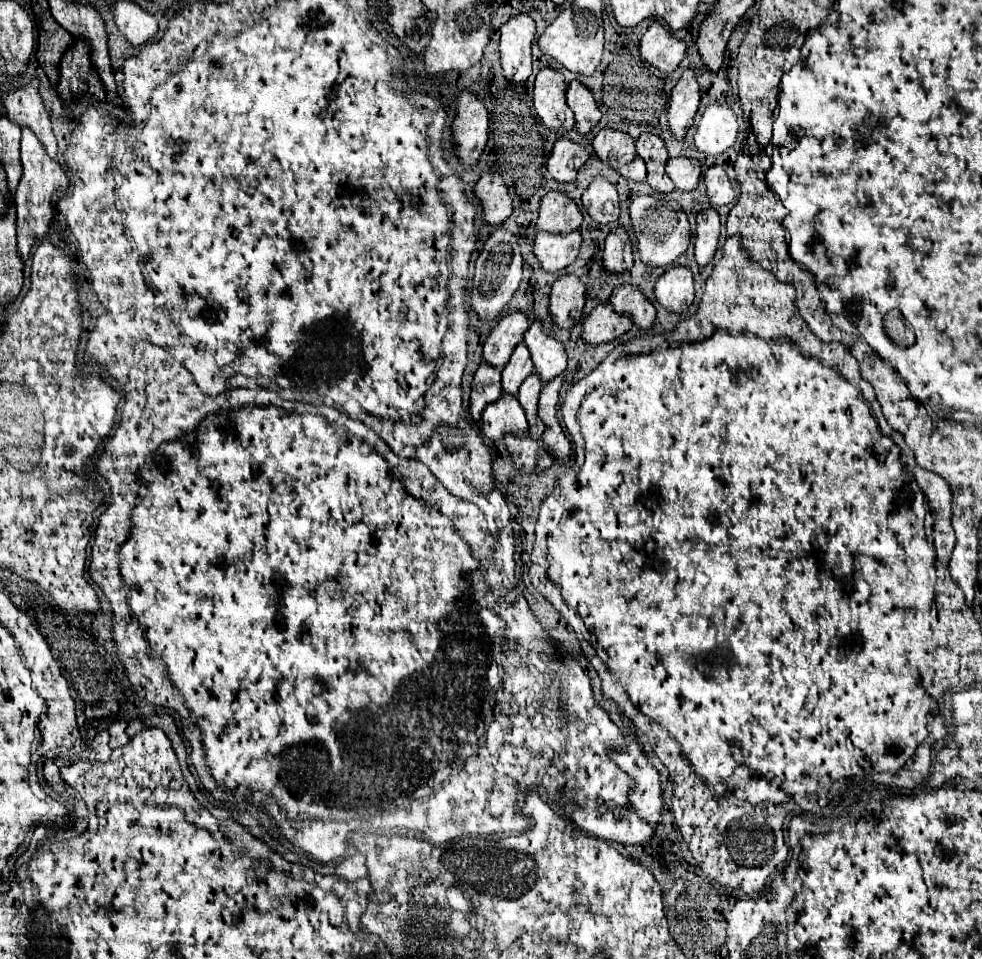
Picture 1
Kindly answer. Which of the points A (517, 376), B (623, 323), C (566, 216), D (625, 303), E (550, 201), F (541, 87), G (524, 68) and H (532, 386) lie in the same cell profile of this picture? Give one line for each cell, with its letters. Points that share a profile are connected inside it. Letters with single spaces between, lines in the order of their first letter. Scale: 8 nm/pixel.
A
B
C E
D
F
G
H

